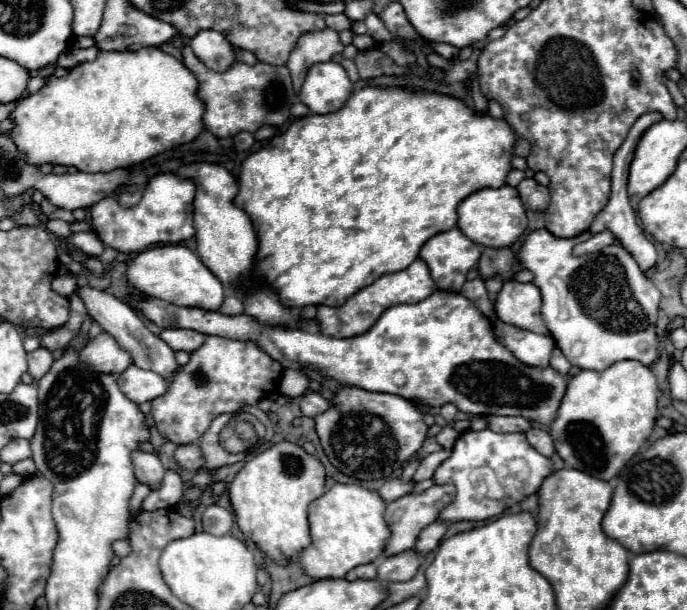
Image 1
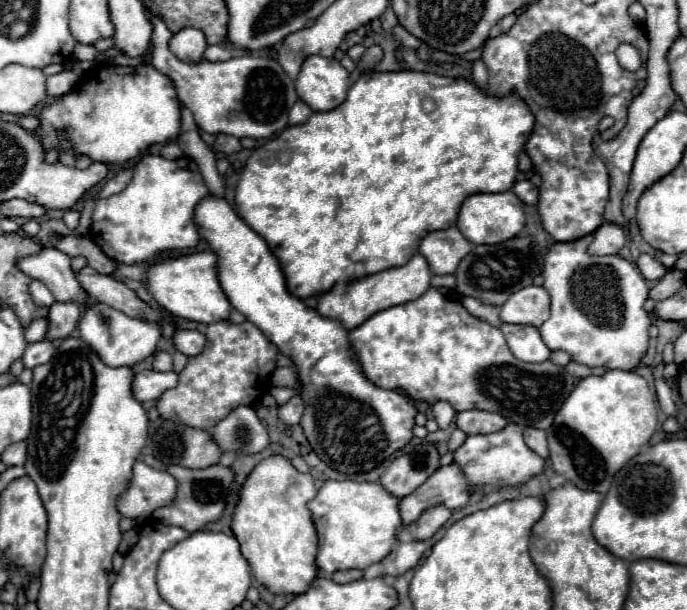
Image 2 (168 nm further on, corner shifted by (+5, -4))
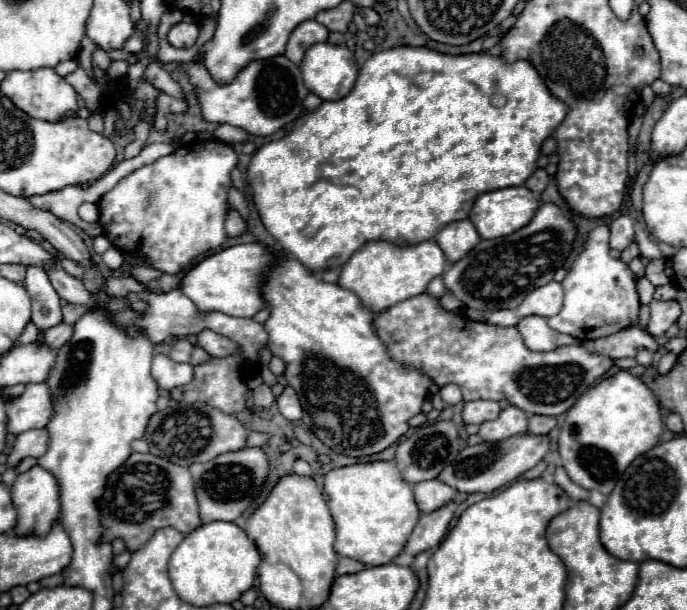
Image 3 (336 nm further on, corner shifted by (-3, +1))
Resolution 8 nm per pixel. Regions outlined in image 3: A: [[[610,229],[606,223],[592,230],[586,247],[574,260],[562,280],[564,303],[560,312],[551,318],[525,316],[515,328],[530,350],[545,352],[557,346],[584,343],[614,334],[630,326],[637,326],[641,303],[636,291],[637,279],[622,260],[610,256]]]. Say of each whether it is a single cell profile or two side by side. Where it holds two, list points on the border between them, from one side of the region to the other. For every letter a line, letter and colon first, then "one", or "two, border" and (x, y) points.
A: two, border (547, 318), (547, 323), (552, 328), (561, 333), (568, 333), (579, 342)

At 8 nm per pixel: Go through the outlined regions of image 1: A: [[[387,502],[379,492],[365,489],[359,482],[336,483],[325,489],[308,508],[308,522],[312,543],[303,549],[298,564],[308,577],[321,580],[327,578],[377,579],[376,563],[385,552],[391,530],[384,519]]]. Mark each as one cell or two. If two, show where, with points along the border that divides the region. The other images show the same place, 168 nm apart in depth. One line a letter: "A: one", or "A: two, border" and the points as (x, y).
A: two, border (375, 563), (366, 562), (354, 566), (344, 577)

